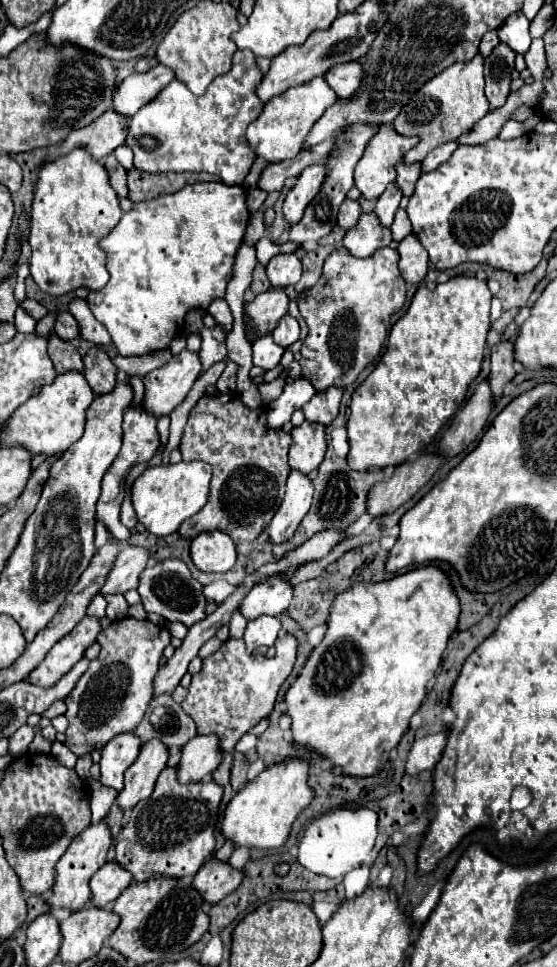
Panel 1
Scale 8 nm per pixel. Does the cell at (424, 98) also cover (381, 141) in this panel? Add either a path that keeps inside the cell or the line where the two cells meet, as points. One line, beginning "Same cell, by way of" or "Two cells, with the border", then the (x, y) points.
Two cells, with the border (393, 125), (396, 132), (402, 133), (402, 136), (420, 137), (420, 143), (406, 152), (403, 161)

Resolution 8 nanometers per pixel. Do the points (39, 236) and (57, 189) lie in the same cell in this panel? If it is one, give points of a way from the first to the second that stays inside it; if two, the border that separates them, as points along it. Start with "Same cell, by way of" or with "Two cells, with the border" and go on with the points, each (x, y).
Same cell, by way of (54, 212)

